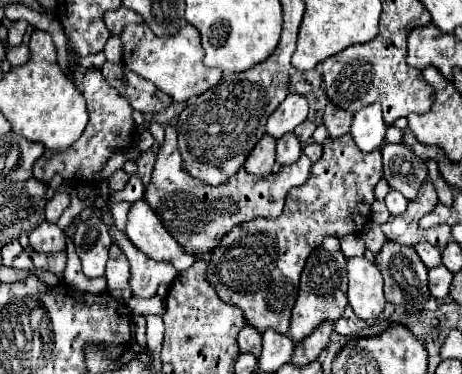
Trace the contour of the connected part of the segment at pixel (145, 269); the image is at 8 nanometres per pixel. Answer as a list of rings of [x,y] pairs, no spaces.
[[[102,213],[102,221],[106,225],[110,225],[110,237],[112,241],[116,241],[120,245],[120,249],[126,253],[128,261],[130,261],[130,287],[132,287],[132,295],[136,297],[144,297],[150,299],[156,295],[156,289],[160,283],[172,283],[176,277],[176,269],[168,263],[158,263],[148,259],[146,255],[142,255],[142,251],[138,251],[128,237],[124,237],[124,233],[120,233],[110,217],[110,213]]]

